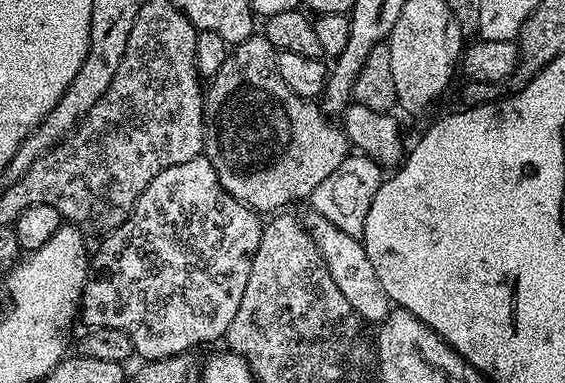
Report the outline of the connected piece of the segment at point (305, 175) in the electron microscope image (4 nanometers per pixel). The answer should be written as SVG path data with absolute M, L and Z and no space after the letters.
M255 33L243 43L233 44L224 65L220 65L218 72L209 80L204 95L206 159L212 169L216 169L226 193L259 213L278 213L297 199L309 200L320 181L340 169L352 151L345 131L328 118L317 102L301 99L288 89L288 85L284 85L276 69L277 60L278 52L266 40L265 34Z

